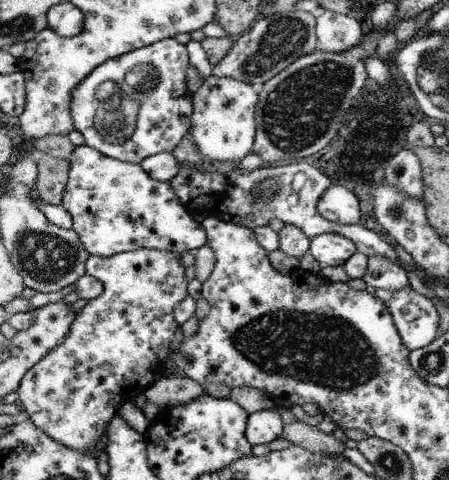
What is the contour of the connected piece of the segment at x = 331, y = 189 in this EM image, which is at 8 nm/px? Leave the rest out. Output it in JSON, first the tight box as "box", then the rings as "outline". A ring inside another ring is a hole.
{"box":[318,184,361,225],"outline":[[[331,184],[318,199],[318,214],[327,221],[341,225],[355,225],[361,217],[359,200],[351,190]]]}

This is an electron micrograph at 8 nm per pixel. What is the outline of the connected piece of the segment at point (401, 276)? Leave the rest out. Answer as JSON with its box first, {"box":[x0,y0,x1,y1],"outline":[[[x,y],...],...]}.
{"box":[361,255,410,291],"outline":[[[376,255],[367,259],[367,273],[361,279],[368,288],[397,291],[410,287],[406,270],[390,257]]]}

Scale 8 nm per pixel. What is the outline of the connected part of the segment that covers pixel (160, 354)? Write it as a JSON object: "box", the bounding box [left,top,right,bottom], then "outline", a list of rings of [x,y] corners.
{"box":[17,249,188,453],"outline":[[[138,249],[112,257],[89,255],[85,273],[102,282],[102,294],[84,305],[73,318],[66,338],[30,367],[17,390],[18,398],[36,428],[72,450],[88,453],[97,448],[110,419],[125,402],[132,402],[157,385],[172,352],[170,340],[180,326],[174,316],[176,306],[188,296],[185,269],[179,253],[172,251]]]}

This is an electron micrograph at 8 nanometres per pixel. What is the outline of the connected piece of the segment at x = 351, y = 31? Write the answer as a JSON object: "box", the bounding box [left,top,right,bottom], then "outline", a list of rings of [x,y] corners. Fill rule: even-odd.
{"box":[315,10,364,53],"outline":[[[325,10],[316,15],[315,21],[318,48],[329,53],[353,49],[364,36],[360,23],[348,15]]]}

